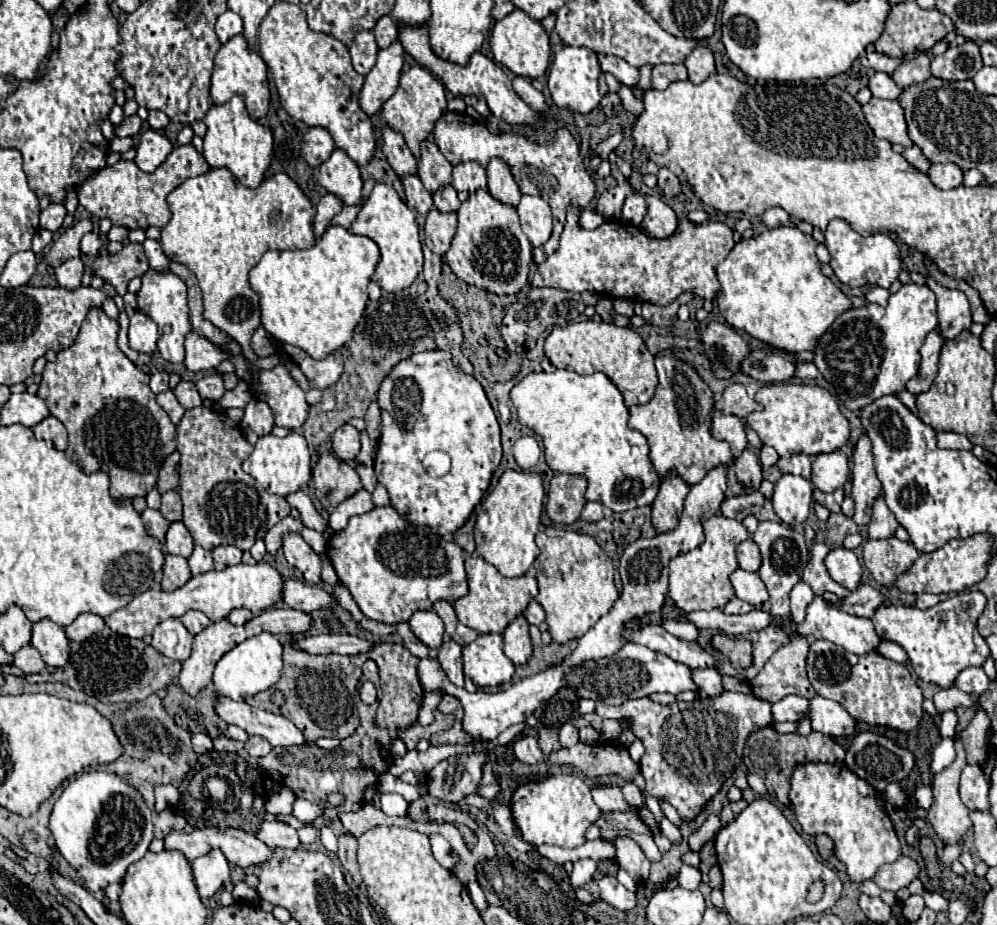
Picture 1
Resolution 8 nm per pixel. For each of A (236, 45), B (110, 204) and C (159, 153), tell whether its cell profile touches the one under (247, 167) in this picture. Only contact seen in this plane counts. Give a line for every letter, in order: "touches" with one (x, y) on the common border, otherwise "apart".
A: touches (245, 105)
B: touches (205, 160)
C: apart

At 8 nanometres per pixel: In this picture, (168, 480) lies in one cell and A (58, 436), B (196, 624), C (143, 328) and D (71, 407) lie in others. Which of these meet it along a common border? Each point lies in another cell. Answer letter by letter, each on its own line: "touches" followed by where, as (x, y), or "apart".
A: apart
B: apart
C: apart
D: touches (161, 465)

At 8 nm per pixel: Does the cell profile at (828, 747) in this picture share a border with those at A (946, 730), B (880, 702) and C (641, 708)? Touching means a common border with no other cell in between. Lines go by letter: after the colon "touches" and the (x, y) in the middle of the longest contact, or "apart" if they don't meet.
A: apart
B: apart
C: touches (747, 738)

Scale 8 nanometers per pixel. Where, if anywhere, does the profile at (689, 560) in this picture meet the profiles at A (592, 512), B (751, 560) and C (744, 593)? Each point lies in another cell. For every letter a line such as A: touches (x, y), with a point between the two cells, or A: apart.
A: apart
B: touches (735, 551)
C: touches (731, 582)

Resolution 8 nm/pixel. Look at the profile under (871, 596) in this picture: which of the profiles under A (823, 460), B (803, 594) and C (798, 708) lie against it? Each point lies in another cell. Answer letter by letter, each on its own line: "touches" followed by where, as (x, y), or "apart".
A: apart
B: apart
C: apart

